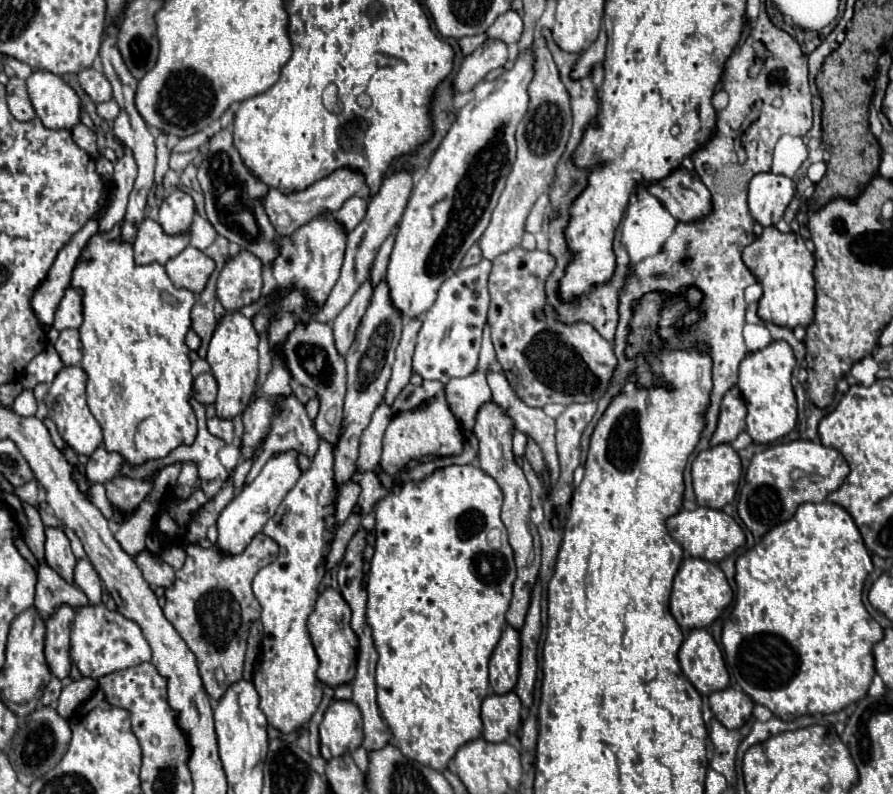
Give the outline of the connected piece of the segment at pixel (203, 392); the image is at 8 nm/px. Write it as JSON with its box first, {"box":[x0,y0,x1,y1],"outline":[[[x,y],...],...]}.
{"box":[194,373,218,405],"outline":[[[204,373],[204,375],[196,377],[196,381],[194,381],[194,397],[202,405],[212,405],[216,401],[216,393],[218,393],[218,383],[216,383],[212,373]]]}

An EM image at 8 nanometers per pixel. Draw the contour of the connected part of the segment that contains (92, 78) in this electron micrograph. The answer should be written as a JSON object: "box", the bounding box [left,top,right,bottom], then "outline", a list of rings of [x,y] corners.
{"box":[78,67,112,103],"outline":[[[88,67],[88,69],[80,71],[78,81],[80,81],[82,89],[92,97],[94,103],[104,103],[104,101],[112,99],[112,85],[100,69]]]}

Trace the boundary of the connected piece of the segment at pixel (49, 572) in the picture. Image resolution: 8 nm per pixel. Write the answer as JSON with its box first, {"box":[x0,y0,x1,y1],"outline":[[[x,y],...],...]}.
{"box":[34,563,88,613],"outline":[[[40,563],[36,575],[38,583],[36,583],[34,607],[38,611],[52,613],[60,603],[68,603],[70,607],[80,607],[88,603],[86,595],[78,587],[66,583],[54,569],[48,567],[48,563]]]}

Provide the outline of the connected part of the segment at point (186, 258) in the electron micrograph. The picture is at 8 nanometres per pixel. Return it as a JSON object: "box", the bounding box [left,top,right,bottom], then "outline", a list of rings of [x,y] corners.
{"box":[164,245,216,293],"outline":[[[188,245],[176,259],[170,259],[164,267],[178,289],[202,293],[210,275],[216,269],[216,263],[200,249]]]}

